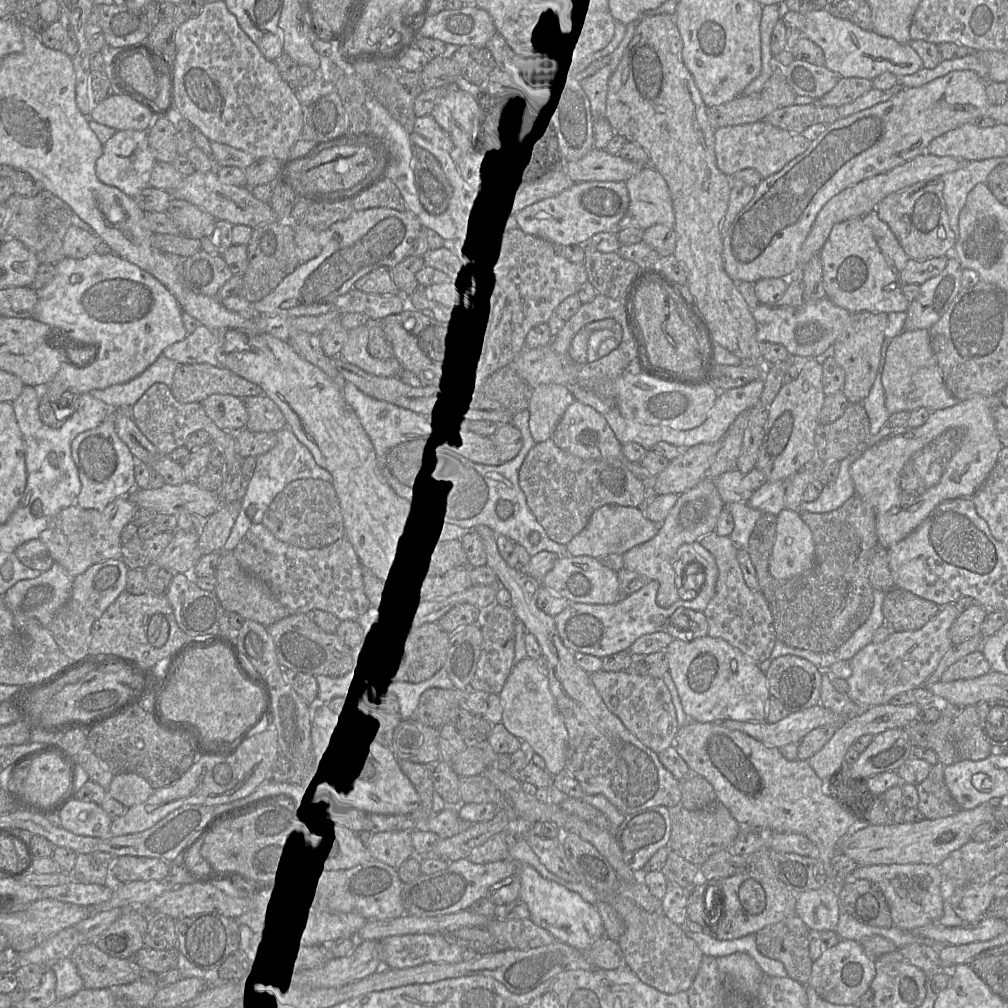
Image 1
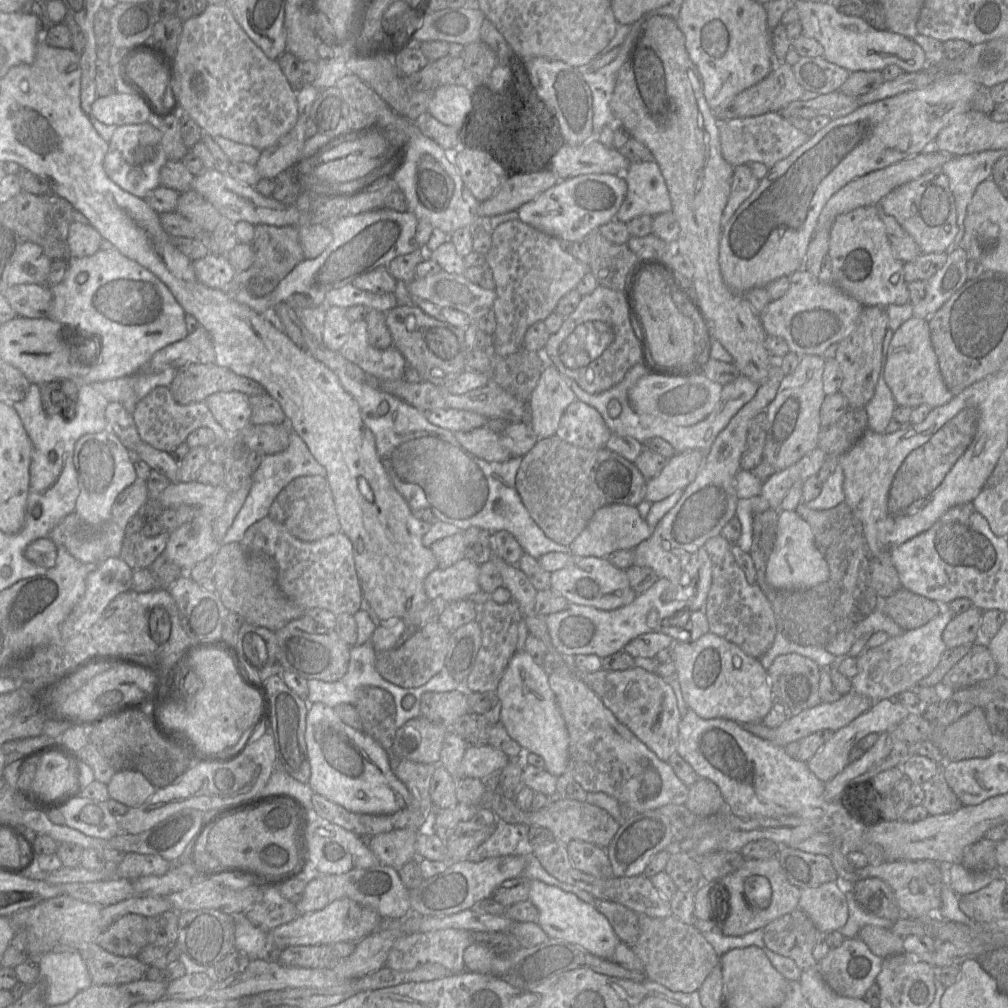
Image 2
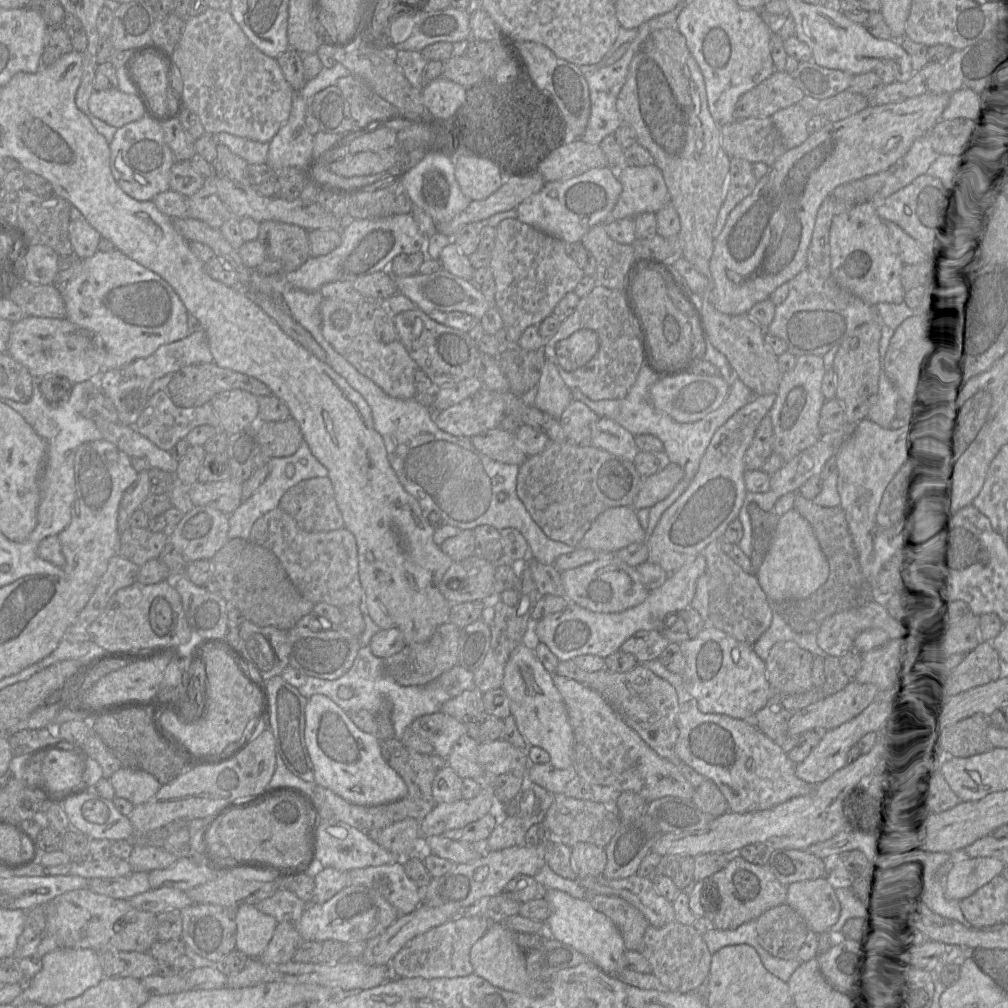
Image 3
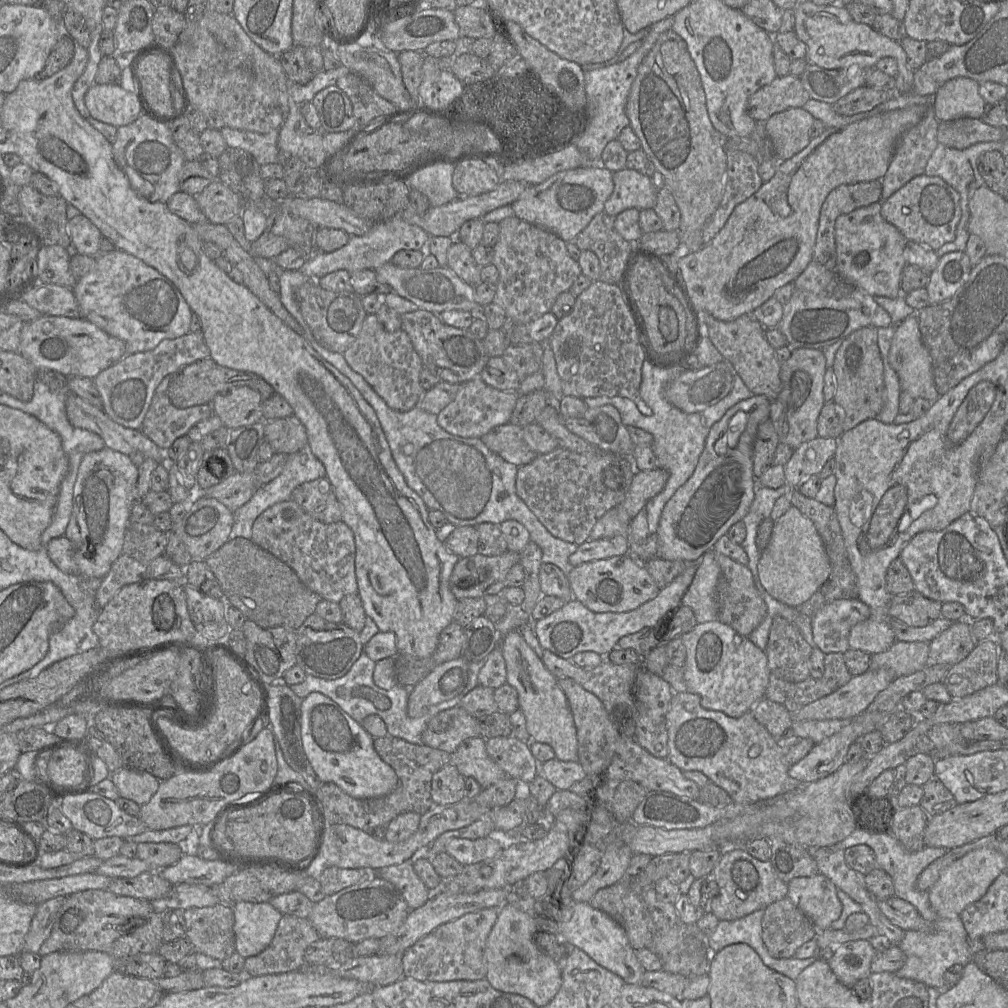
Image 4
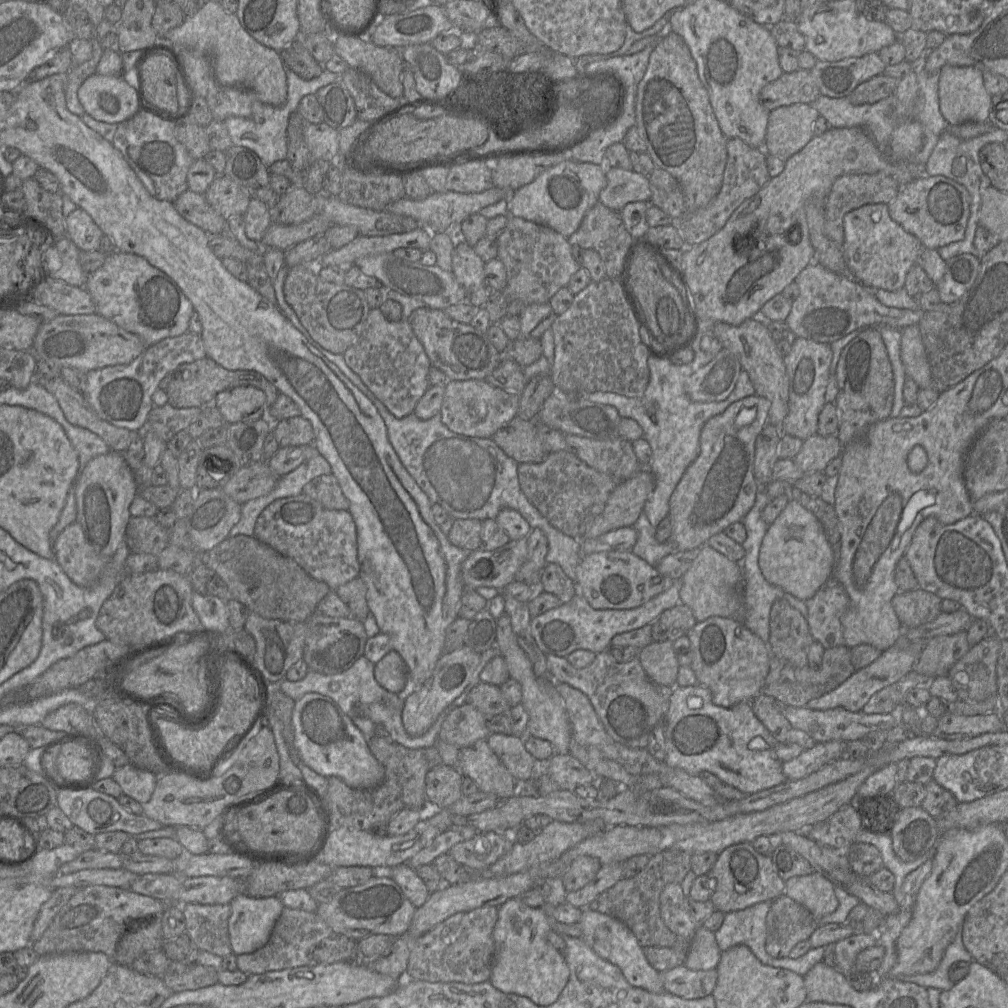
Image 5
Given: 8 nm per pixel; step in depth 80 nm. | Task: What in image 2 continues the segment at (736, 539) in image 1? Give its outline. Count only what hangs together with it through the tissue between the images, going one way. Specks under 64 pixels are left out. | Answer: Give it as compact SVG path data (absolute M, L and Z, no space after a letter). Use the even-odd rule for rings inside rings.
M760 495L738 500L736 517L741 524L741 535L735 544L744 552L749 553L751 549L754 518L769 509L770 504Z

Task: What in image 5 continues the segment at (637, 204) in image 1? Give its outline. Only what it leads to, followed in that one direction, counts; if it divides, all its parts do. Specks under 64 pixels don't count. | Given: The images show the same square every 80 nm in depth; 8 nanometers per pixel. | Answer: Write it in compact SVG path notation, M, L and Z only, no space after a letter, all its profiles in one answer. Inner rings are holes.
M606 167L606 186L599 200L611 210L621 211L630 202L651 200L649 178L633 170Z

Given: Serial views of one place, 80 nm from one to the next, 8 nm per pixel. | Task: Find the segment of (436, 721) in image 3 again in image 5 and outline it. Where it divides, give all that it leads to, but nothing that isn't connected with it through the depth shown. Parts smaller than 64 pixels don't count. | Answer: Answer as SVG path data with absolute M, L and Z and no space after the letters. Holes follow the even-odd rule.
M470 704L453 708L442 723L438 739L460 749L473 745L478 740L486 740L491 734L487 727L487 718Z

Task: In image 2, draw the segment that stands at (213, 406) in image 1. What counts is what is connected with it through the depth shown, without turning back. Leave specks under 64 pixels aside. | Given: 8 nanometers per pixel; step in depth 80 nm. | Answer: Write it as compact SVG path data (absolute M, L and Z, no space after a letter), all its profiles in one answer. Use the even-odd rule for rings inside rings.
M216 392L204 401L216 421L231 435L243 432L250 425L249 396L242 392Z

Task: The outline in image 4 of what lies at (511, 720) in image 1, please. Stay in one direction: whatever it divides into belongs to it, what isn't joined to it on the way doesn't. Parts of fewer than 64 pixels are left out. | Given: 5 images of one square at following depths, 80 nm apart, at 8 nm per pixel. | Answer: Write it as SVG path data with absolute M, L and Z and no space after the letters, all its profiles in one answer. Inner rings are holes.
M519 630L511 631L505 636L502 654L506 664L506 683L518 693L519 709L525 715L528 734L535 742L550 745L558 760L578 762L574 719L557 678L547 670Z

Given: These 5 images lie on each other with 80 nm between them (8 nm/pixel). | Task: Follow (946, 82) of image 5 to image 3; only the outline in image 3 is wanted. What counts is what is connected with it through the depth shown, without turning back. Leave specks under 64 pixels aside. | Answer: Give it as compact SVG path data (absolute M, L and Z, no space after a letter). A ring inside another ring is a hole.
M964 87L950 94L948 105L942 114L942 120L957 117L973 117L983 120L985 108L980 90Z

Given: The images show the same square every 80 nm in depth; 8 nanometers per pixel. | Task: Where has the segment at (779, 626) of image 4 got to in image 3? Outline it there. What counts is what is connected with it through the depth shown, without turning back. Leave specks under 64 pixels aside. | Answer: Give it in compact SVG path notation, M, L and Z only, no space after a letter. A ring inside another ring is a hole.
M793 641L775 643L766 659L766 675L773 694L801 694L814 687L814 656Z

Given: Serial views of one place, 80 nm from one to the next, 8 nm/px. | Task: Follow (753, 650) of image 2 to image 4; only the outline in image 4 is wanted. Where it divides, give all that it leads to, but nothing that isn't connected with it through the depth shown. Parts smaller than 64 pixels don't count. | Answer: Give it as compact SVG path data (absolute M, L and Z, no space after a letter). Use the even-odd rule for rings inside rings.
M719 556L720 577L717 584L718 620L739 635L749 637L764 620L767 606L758 591L750 569L734 560Z

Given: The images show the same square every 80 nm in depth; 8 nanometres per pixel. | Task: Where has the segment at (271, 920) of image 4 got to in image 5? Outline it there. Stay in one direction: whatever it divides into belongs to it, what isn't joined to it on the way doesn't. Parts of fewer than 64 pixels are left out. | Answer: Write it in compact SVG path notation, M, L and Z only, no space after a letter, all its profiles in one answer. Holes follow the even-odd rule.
M246 893L237 895L229 905L229 937L236 956L263 947L285 907L278 896L255 898Z

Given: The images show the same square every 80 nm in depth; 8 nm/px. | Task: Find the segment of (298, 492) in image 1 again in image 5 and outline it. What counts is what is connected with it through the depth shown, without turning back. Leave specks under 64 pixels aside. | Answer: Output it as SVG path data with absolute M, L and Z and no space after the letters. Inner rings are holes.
M332 474L314 478L303 487L302 494L319 502L328 510L349 509L349 502Z

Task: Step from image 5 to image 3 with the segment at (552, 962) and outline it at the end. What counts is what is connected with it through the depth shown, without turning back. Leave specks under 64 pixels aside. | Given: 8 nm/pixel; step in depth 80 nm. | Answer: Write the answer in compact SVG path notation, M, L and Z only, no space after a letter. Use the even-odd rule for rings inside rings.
M492 922L470 950L473 973L497 988L530 998L542 998L550 991L550 980L532 977L528 973L525 952L517 944L516 933L518 932L511 931L500 922Z

